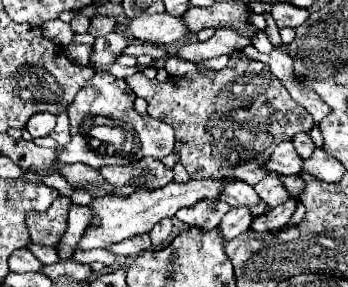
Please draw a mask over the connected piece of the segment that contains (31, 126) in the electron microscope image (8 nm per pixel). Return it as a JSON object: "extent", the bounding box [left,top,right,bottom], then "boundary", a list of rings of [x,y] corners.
{"extent":[27,112,55,138],"boundary":[[[39,112],[35,116],[29,118],[27,122],[27,132],[33,136],[33,138],[39,138],[39,136],[49,136],[51,128],[55,128],[55,116],[49,114],[49,112]]]}

